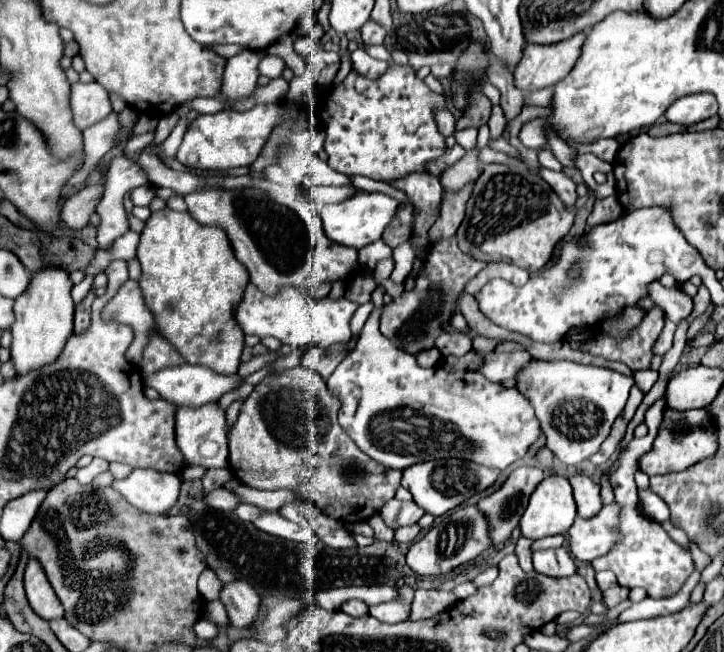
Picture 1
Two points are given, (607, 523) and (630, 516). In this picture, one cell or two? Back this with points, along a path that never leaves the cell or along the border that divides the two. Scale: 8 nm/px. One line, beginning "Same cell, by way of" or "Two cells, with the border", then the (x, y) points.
Two cells, with the border (592, 563), (593, 560), (611, 552), (621, 537), (619, 528), (621, 507), (617, 501), (614, 501)

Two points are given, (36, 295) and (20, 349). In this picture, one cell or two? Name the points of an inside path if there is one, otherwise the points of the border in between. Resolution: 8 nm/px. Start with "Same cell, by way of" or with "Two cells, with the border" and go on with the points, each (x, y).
Same cell, by way of (28, 323)

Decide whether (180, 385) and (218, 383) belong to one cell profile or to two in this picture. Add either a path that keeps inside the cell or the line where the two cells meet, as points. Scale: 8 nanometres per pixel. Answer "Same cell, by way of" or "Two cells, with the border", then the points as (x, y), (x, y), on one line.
Same cell, by way of (182, 390), (192, 382)

